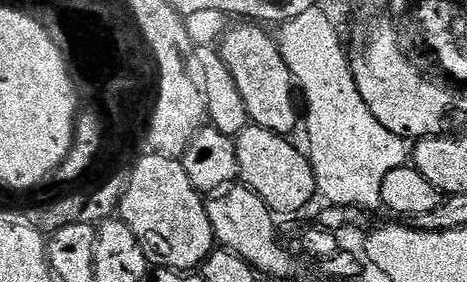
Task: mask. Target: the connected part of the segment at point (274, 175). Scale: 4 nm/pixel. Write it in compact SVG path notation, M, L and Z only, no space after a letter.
M249 124L235 139L239 178L242 185L261 196L272 215L299 214L311 201L316 201L315 173L310 157L291 143L290 137L274 134L260 126Z

